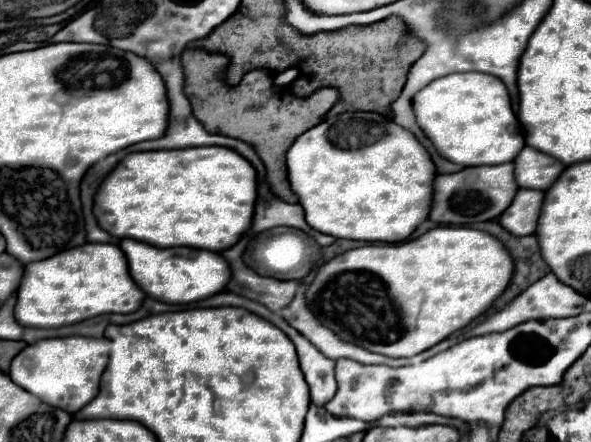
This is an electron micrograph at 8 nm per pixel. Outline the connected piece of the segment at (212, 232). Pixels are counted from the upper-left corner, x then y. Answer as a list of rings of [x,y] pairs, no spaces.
[[[199,147],[173,151],[141,151],[123,157],[101,183],[95,195],[93,213],[107,233],[123,239],[131,237],[155,247],[195,247],[221,253],[231,249],[253,223],[257,201],[257,173],[237,151],[227,147]]]

